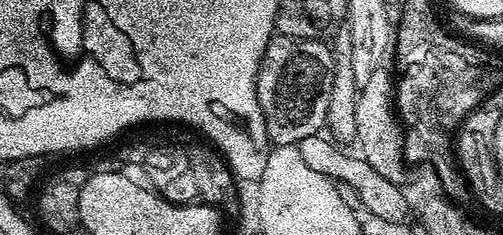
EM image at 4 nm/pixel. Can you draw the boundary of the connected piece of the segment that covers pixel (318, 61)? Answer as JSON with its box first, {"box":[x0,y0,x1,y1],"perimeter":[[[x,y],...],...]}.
{"box":[256,37,332,145],"perimeter":[[[280,37],[269,43],[260,63],[260,76],[256,78],[256,92],[266,121],[268,138],[273,144],[296,145],[300,139],[317,134],[325,126],[326,108],[332,96],[331,86],[319,87],[316,83],[296,83],[292,87],[293,108],[280,108],[284,103],[284,87],[280,84],[280,74],[283,73],[284,67],[288,71],[301,71],[302,74],[308,75],[316,66],[320,66],[324,73],[332,70],[332,53],[327,42]]]}

